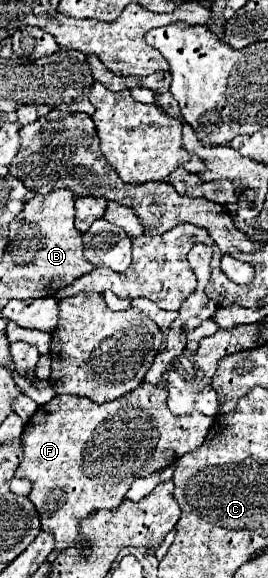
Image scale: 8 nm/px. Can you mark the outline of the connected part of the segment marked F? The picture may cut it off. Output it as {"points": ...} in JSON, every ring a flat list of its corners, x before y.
{"points":[[142,383,136,391,130,391,128,395,102,405,76,395,56,395,50,403,42,405,24,429,24,459,16,469,16,477,26,477,32,481,30,501,40,513,42,531,54,535,54,551,60,553,68,547,76,547,82,551,84,557,88,557,90,547,80,535,80,523,100,509,112,511,120,507,124,493,134,479,162,471,174,465,180,455,186,455,200,447,210,431,212,421,212,417,206,417,200,411,188,415,170,413,166,405,166,387,150,383]]}

